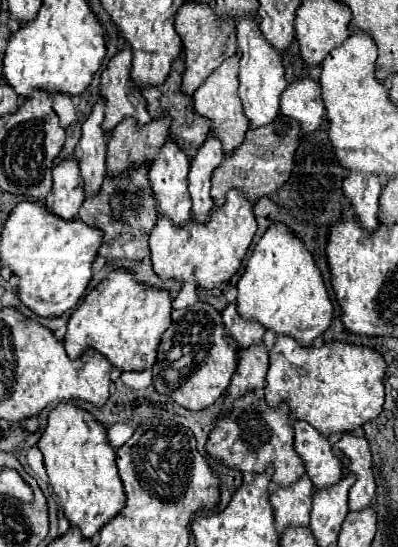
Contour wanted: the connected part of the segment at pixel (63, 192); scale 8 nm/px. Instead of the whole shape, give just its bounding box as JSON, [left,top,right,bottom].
[50,158,84,220]

